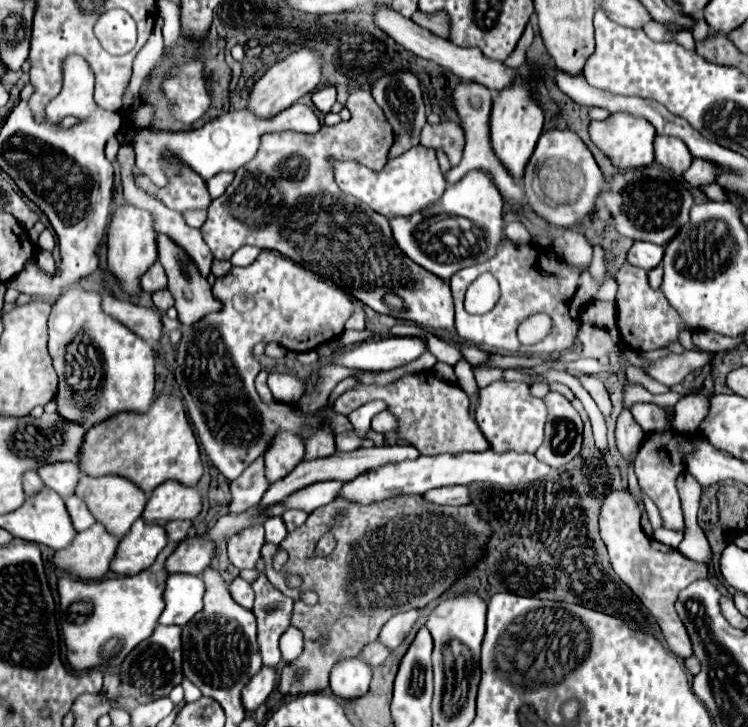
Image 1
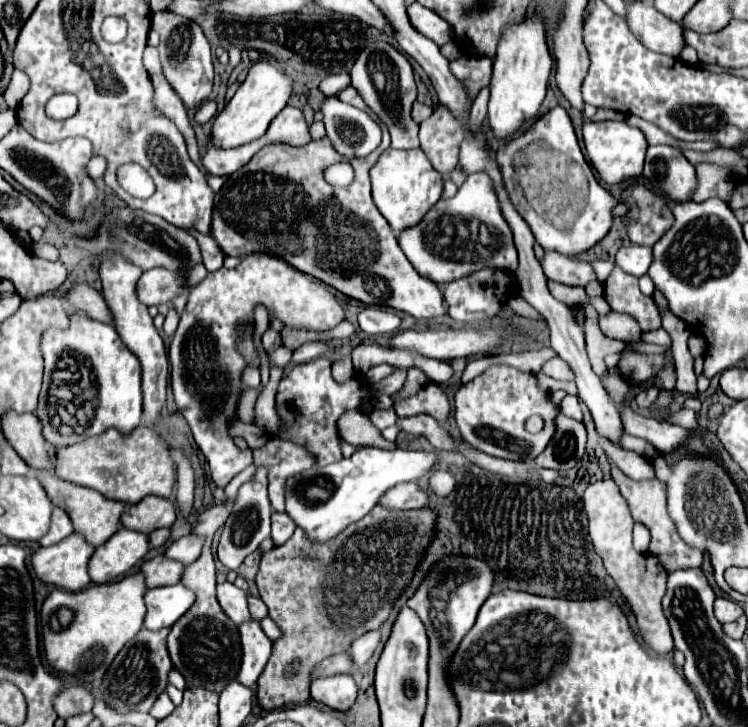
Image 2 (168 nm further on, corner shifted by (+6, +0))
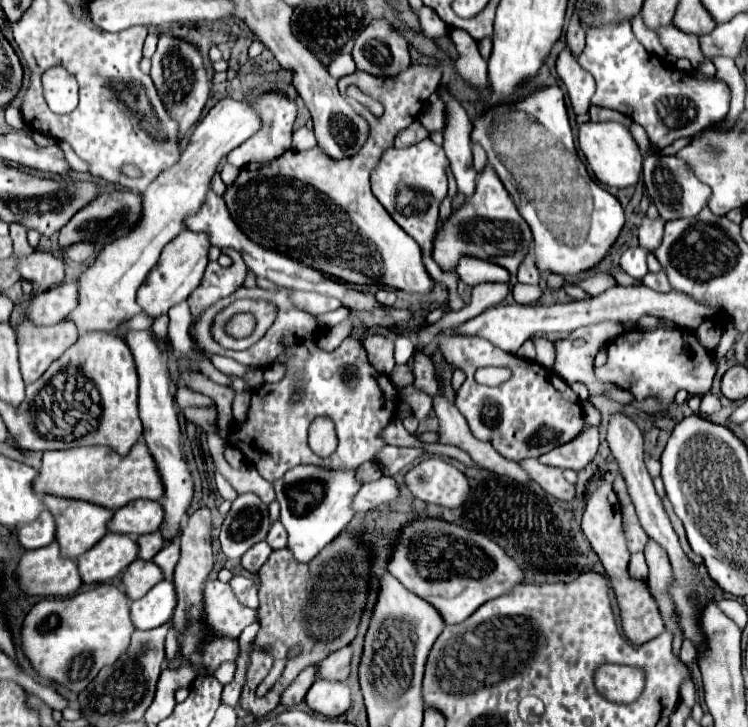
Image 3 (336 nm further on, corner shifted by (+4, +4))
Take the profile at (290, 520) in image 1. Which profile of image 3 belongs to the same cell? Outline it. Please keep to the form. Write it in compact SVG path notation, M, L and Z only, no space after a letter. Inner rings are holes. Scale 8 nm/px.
M276 521L276 523L270 527L268 537L266 537L266 543L268 543L272 549L286 547L286 529L282 527L280 521Z

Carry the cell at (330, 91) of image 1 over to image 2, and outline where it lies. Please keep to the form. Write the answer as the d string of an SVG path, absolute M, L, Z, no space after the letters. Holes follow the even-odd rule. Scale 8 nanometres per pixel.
M340 73L340 75L330 75L330 77L326 77L322 83L320 83L320 93L324 95L324 97L334 97L334 95L338 95L346 85L350 83L350 77L348 77L348 73Z

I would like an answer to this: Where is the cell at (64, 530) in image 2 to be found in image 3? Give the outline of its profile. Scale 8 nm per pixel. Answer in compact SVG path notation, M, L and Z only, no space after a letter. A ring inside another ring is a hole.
M44 509L44 513L40 513L40 517L32 521L32 525L22 525L18 529L18 541L24 549L40 549L54 541L54 531L54 517Z

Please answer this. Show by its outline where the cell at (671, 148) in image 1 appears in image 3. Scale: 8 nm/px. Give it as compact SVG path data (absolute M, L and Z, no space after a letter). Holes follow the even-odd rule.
M658 153L646 157L644 161L644 185L648 189L648 195L652 197L654 205L658 207L658 213L664 221L674 221L680 217L696 217L700 209L708 205L708 197L712 195L710 187L696 179L696 175L690 171L690 167L678 159L678 157L660 157Z

